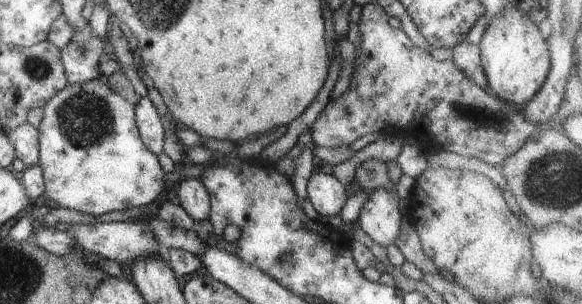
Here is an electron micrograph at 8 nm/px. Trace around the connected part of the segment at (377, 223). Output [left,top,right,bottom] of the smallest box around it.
[358,187,403,247]

